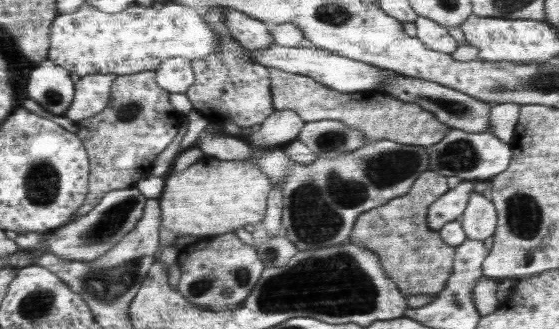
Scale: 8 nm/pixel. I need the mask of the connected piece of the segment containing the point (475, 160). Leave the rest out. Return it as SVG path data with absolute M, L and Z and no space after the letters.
M451 128L443 140L426 148L429 155L429 170L443 177L459 177L463 180L490 180L503 173L511 163L510 143L505 143L491 133L469 133Z

